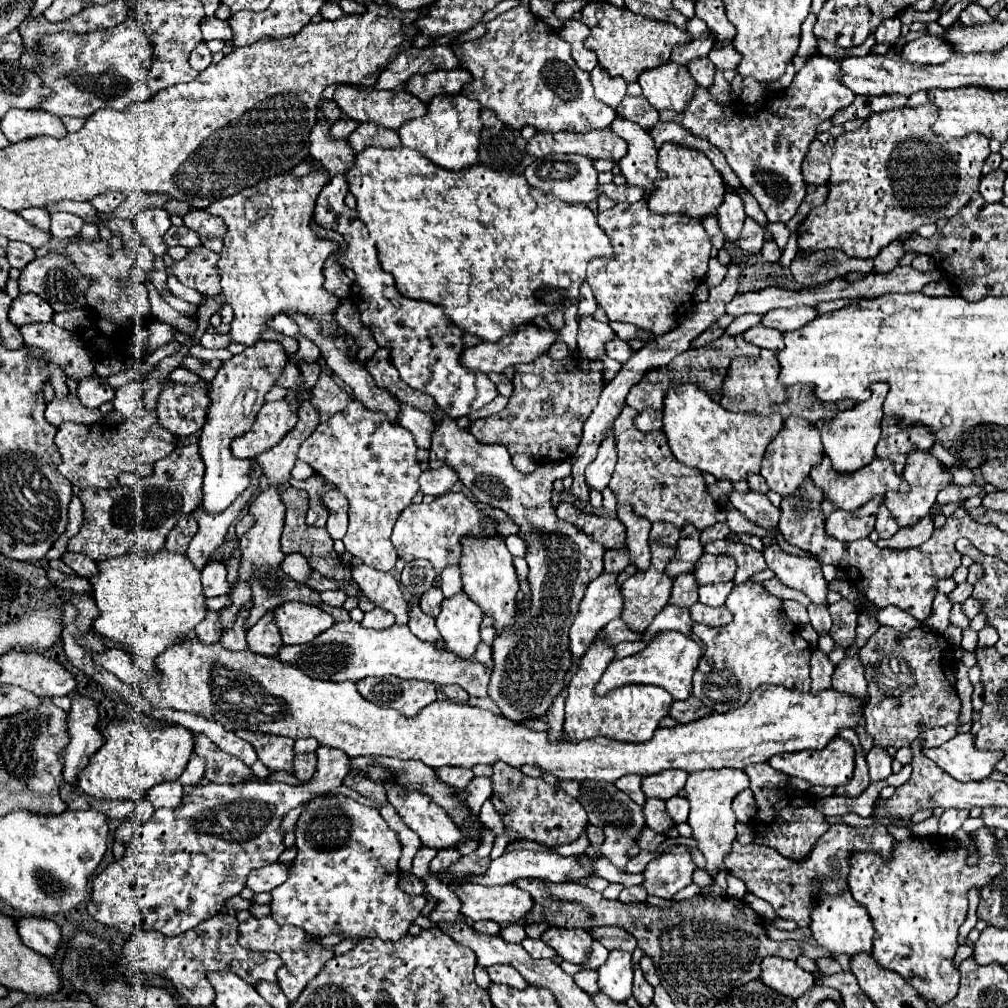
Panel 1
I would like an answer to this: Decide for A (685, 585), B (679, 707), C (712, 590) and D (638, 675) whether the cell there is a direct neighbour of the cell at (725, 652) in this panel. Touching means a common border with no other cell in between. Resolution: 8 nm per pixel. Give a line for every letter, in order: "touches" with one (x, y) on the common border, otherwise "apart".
A: apart
B: touches (702, 702)
C: touches (728, 594)
D: touches (694, 672)

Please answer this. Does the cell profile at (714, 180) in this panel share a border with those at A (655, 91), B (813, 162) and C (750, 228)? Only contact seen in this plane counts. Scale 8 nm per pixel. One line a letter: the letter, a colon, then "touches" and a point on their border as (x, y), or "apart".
A: apart
B: apart
C: apart

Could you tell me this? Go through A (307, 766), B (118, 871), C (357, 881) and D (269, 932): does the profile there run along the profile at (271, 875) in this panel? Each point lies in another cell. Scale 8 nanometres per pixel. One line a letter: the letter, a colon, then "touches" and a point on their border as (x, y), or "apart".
A: apart
B: touches (258, 868)
C: touches (284, 881)
D: apart

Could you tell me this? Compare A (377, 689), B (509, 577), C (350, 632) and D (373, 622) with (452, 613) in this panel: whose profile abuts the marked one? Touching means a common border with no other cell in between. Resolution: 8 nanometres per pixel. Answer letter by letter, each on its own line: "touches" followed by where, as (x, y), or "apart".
A: apart
B: touches (474, 601)
C: touches (456, 653)
D: apart

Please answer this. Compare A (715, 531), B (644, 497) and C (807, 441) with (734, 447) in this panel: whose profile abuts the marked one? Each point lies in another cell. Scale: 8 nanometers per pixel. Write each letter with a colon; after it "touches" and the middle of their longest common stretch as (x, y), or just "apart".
A: apart
B: touches (676, 458)
C: touches (768, 444)

